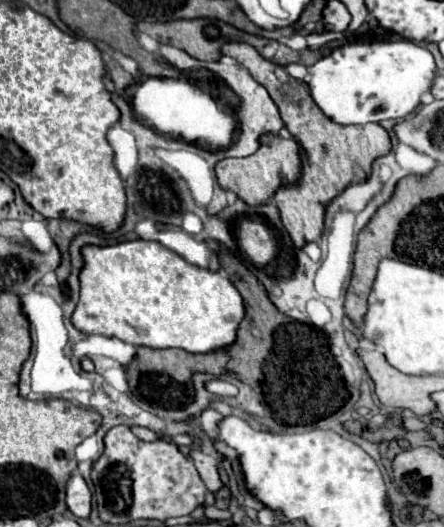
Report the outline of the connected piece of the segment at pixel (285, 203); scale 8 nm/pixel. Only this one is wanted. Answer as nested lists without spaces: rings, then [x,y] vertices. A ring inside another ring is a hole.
[[[226,43],[222,47],[222,53],[234,57],[238,63],[242,63],[260,85],[264,85],[276,101],[282,121],[286,129],[292,133],[292,137],[298,141],[304,151],[304,161],[302,161],[302,179],[296,185],[290,187],[280,187],[276,193],[276,203],[280,205],[280,217],[282,223],[286,223],[286,231],[292,237],[292,243],[296,249],[302,249],[310,241],[318,241],[320,233],[324,231],[324,205],[328,205],[330,199],[338,197],[346,187],[354,183],[362,183],[370,177],[372,173],[372,163],[378,157],[384,157],[392,151],[390,135],[388,131],[378,125],[378,123],[368,123],[368,125],[336,125],[332,119],[324,117],[320,113],[318,105],[312,101],[310,89],[302,81],[288,81],[282,83],[276,75],[274,69],[276,65],[268,59],[264,59],[252,45],[248,43]]]

